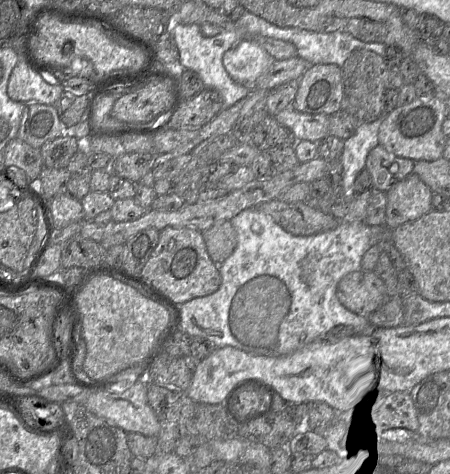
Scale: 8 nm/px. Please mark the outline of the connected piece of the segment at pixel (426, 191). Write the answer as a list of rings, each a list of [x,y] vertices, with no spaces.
[[[415,174],[394,184],[387,192],[384,225],[394,229],[432,210],[433,191]]]

